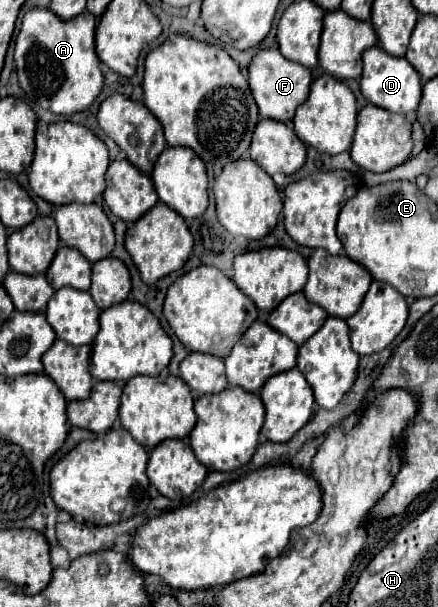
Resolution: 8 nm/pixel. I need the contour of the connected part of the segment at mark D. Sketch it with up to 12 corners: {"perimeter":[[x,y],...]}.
{"perimeter":[[364,51],[360,89],[368,103],[410,113],[420,75],[404,57]]}

